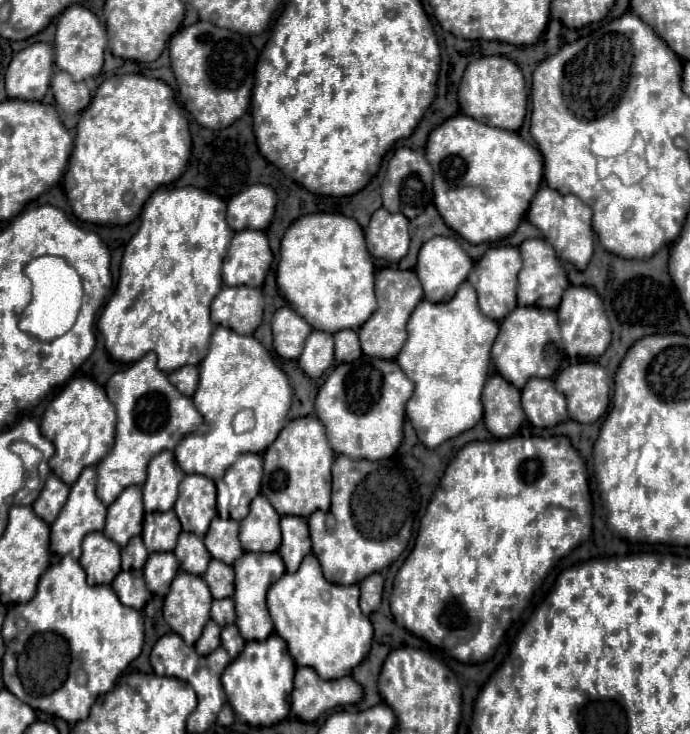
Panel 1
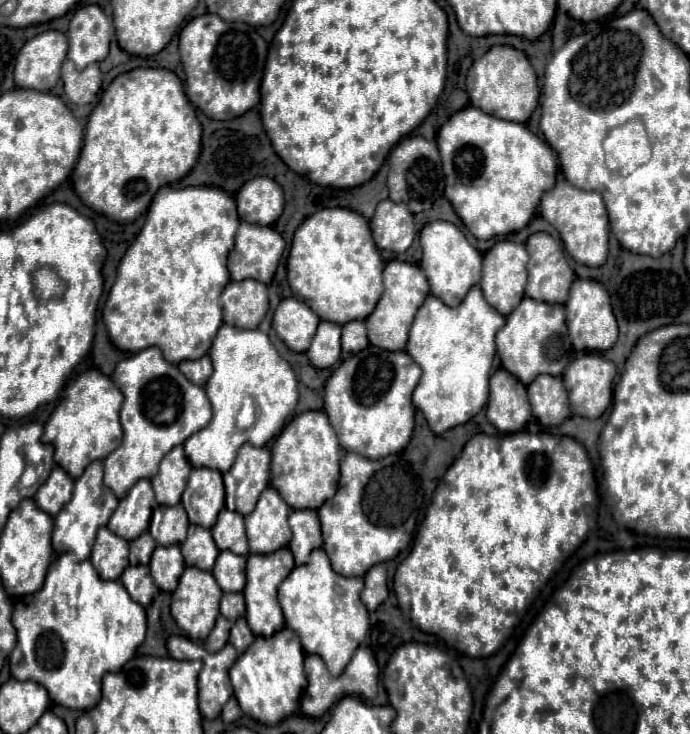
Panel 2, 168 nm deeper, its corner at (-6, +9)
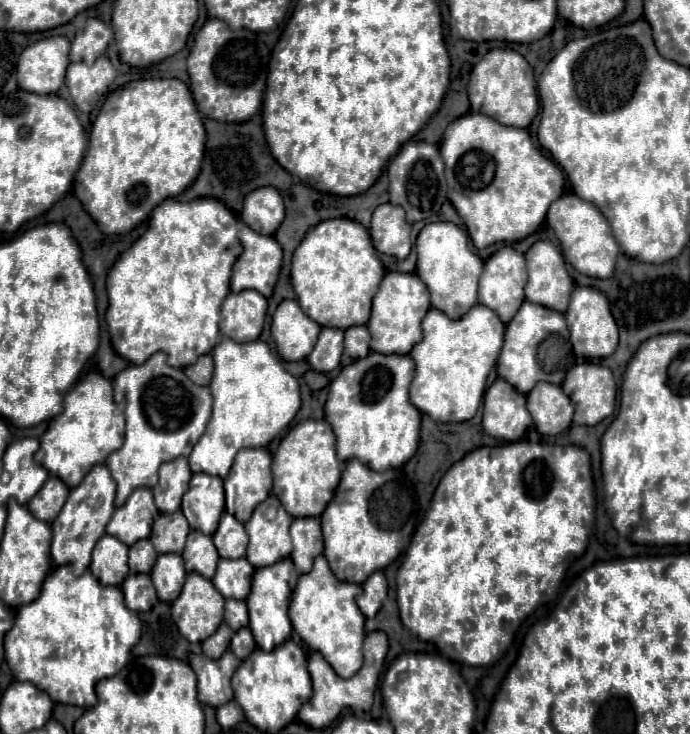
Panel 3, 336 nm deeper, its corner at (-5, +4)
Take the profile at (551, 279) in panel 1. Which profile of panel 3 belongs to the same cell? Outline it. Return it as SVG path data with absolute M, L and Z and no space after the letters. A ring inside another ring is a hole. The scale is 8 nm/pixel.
M536 241L524 257L528 265L526 299L564 313L574 281L560 249L550 241Z

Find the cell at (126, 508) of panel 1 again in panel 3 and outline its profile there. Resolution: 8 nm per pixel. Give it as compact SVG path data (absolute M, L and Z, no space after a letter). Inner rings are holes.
M136 489L128 501L118 507L106 525L106 533L118 537L128 547L150 535L158 511L150 489Z

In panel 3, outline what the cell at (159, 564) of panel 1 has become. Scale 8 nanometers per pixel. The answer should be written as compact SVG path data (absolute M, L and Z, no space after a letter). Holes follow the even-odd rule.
M164 553L158 557L152 573L150 573L156 593L160 601L172 603L178 599L178 593L182 591L186 571L184 571L184 561L176 553Z

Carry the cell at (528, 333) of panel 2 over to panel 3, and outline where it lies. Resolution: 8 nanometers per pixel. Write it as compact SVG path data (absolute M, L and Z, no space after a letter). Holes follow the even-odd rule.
M524 301L518 313L514 315L514 319L506 325L504 347L500 351L498 365L496 365L498 375L526 395L538 381L560 385L564 381L566 371L572 367L572 363L574 363L574 357L572 357L564 315L552 309L546 309L542 305Z

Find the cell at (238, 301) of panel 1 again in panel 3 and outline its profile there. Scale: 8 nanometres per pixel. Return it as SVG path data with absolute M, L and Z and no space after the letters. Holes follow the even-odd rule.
M252 289L230 293L222 303L220 333L232 341L256 341L266 319L266 299Z

